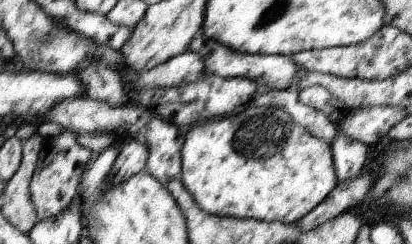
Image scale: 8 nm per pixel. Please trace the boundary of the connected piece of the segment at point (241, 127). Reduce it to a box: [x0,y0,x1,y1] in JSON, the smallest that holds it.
[181,106,337,223]

